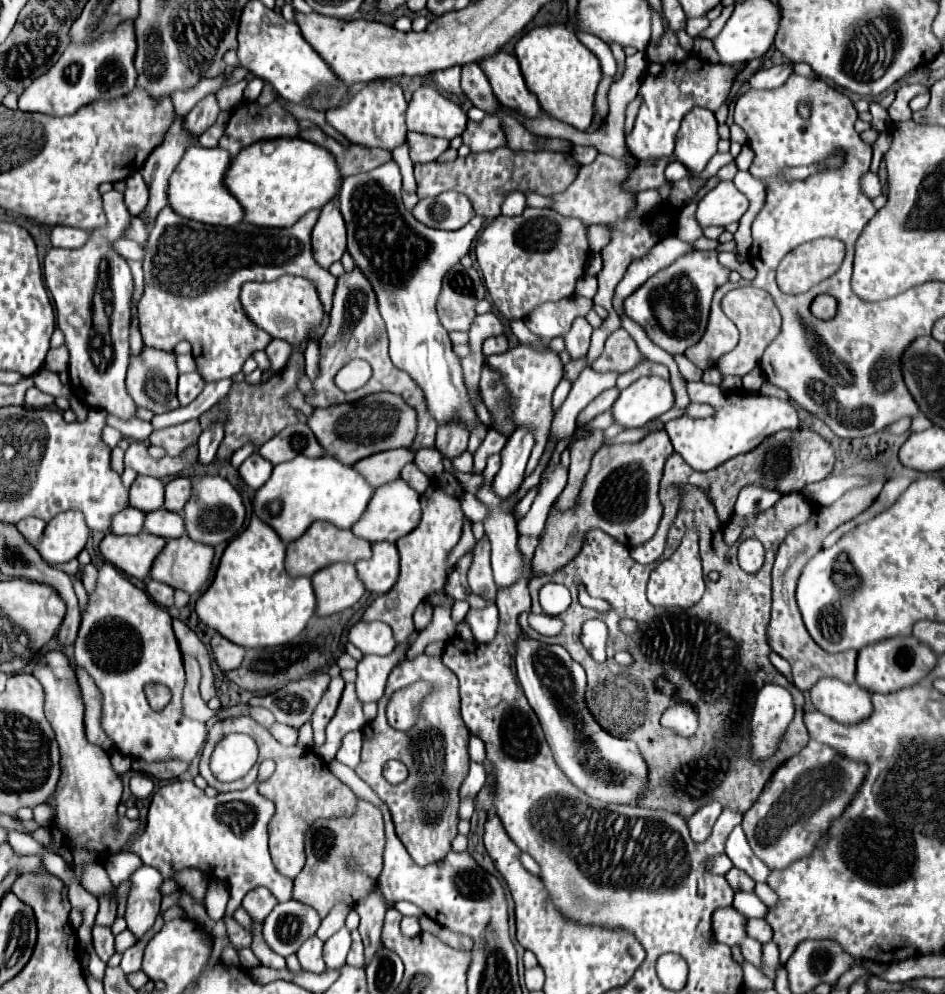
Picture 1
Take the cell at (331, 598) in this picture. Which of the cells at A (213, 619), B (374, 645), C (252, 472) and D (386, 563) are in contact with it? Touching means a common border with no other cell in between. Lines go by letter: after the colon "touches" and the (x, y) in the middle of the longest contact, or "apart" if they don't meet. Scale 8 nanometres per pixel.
A: touches (315, 594)
B: apart
C: apart
D: touches (360, 578)

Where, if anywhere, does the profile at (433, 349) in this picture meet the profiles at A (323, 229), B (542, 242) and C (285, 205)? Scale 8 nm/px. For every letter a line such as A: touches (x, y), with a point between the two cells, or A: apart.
A: touches (344, 222)
B: touches (478, 232)
C: touches (340, 188)

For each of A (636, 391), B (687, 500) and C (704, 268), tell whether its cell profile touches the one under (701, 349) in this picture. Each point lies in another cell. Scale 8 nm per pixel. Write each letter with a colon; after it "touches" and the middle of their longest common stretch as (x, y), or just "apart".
A: apart
B: apart
C: touches (708, 316)

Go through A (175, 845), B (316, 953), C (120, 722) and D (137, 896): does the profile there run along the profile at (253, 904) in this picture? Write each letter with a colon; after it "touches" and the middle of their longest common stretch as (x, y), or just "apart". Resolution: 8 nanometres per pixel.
A: touches (264, 887)
B: apart
C: apart
D: apart

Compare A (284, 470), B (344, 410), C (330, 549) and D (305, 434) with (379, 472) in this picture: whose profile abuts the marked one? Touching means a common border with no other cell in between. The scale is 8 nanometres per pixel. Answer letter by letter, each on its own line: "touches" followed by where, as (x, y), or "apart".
A: touches (364, 477)
B: touches (381, 451)
C: apart
D: apart

